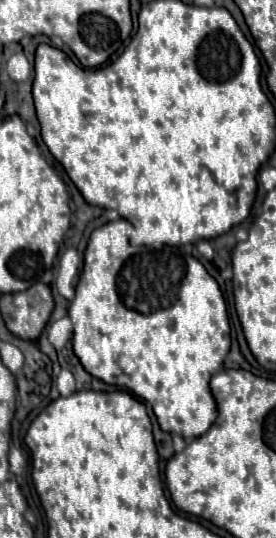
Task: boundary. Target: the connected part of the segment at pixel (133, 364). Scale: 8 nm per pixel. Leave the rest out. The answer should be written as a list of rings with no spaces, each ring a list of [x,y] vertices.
[[[117,220],[117,222],[109,222],[97,230],[93,230],[93,234],[89,238],[89,244],[83,254],[81,280],[75,288],[75,298],[69,304],[69,318],[73,322],[73,352],[91,376],[99,378],[105,384],[127,390],[127,392],[135,394],[137,398],[141,398],[143,402],[149,402],[153,406],[153,414],[157,416],[157,422],[163,432],[179,434],[185,440],[193,440],[193,438],[199,438],[201,434],[205,434],[217,416],[217,406],[215,406],[215,400],[209,390],[209,378],[221,368],[223,358],[227,356],[227,352],[231,348],[231,336],[229,336],[231,328],[229,328],[225,300],[223,300],[223,294],[221,294],[217,282],[207,274],[207,270],[203,268],[203,264],[199,260],[195,260],[191,254],[179,254],[175,248],[153,250],[153,248],[145,248],[145,246],[131,246],[129,236],[127,236],[131,232],[131,228],[133,226],[127,220]]]

